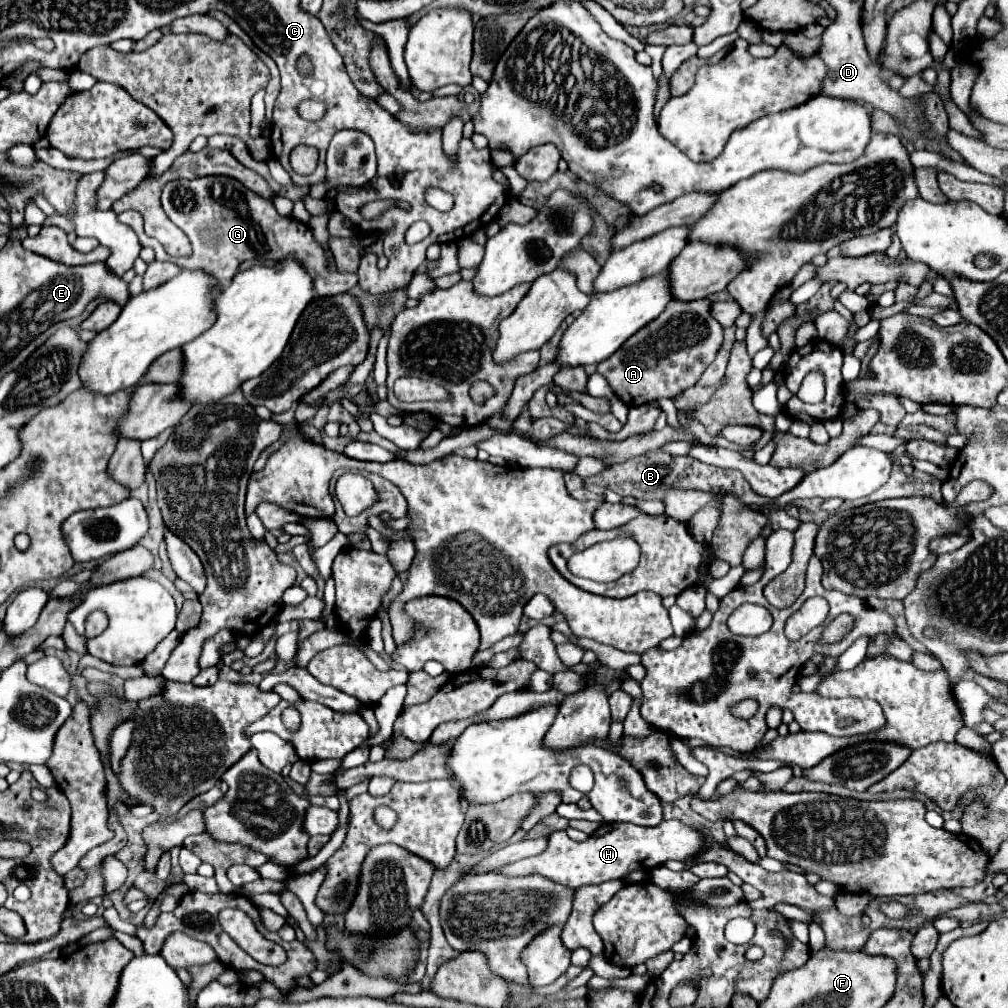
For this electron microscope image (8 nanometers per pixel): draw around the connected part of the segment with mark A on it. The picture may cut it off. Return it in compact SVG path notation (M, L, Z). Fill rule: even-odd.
M709 299L695 301L671 301L663 315L655 321L647 323L611 361L603 361L597 365L597 373L601 373L615 395L625 401L629 407L651 403L663 397L675 397L681 391L693 387L703 371L713 363L719 347L723 343L723 327L711 315Z

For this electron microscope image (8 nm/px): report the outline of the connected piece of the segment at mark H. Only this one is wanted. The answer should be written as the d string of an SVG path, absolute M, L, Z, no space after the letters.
M663 821L657 827L639 827L633 823L603 823L593 835L583 843L569 839L565 831L555 831L549 835L549 845L543 853L515 861L503 869L497 869L503 875L531 875L543 873L553 881L571 887L583 885L601 885L609 879L623 879L629 871L635 869L653 869L663 865L669 859L683 861L695 855L703 847L703 837L689 825L681 821Z

